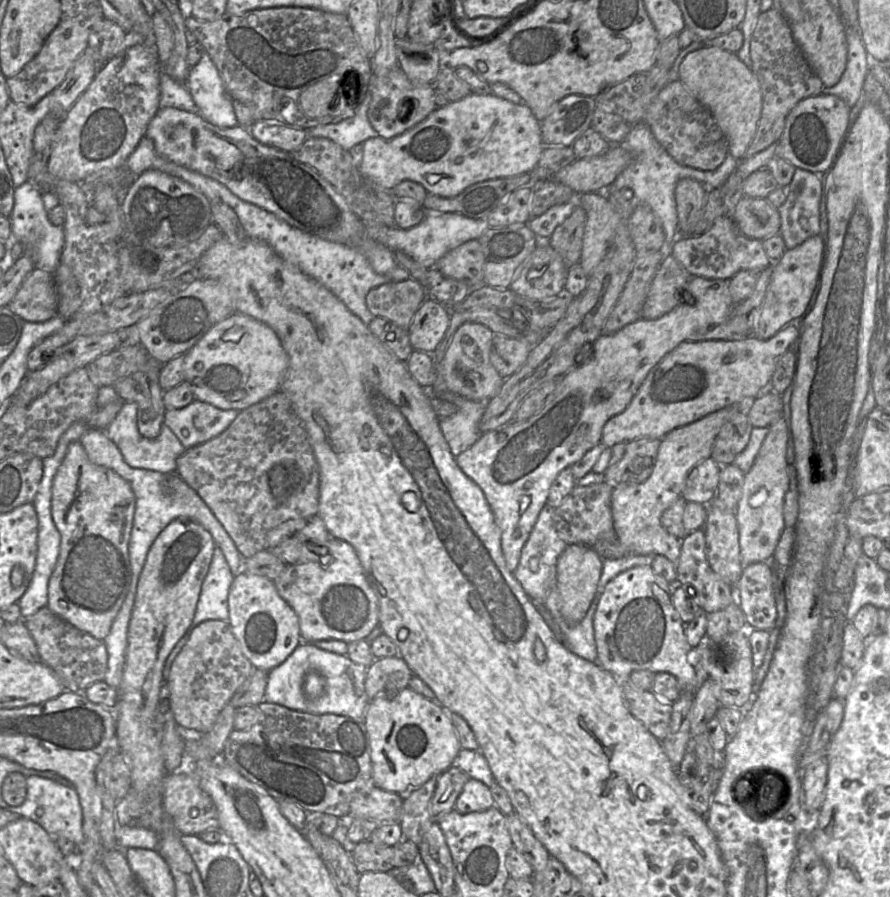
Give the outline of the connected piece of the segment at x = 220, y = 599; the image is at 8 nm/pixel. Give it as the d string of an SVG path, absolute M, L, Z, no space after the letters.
M215 546L212 560L201 586L199 599L191 625L167 657L163 669L163 684L167 681L173 661L187 643L191 632L206 620L229 619L228 595L235 575L232 573L224 553Z

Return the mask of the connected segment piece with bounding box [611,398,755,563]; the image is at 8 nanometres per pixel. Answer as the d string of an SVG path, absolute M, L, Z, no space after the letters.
M755 398L727 406L707 416L668 432L660 442L653 472L642 483L621 483L613 489L611 510L614 530L619 543L629 554L661 554L676 563L681 550L681 540L669 534L661 524L663 512L681 497L690 471L711 457L714 440L721 427L732 417L745 413Z

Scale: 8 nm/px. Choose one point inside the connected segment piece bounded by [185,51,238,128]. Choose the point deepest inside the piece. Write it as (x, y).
(204, 82)

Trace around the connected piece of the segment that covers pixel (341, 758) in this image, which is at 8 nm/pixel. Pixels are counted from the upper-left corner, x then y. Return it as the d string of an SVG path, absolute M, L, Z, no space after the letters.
M262 701L259 720L245 730L232 730L223 750L224 762L248 781L262 787L276 801L296 804L305 812L342 817L349 814L351 801L375 785L372 778L369 737L362 719L336 714L311 714Z

